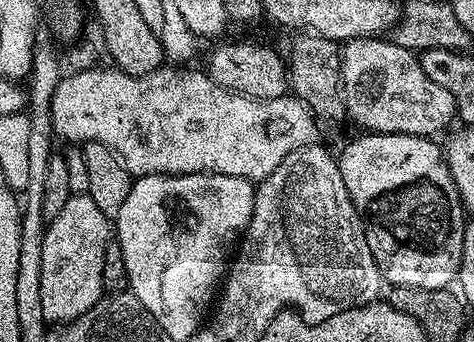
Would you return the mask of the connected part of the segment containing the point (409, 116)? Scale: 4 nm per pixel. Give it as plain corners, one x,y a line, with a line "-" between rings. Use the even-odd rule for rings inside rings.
364,38
361,40
348,40
342,45
339,53
339,86
343,94
343,107
348,117
352,116
357,123
360,124
360,129
366,130
371,134
381,132
400,132
401,134
409,134
410,136
425,136
428,138
434,137
434,132
439,132
452,119
456,119
457,113
453,96
449,94
449,90
445,90
445,86
437,86
437,82
433,82
433,78
429,78
425,74
425,70
421,70
419,65
419,57
416,53
410,52
405,46
397,46
389,38

